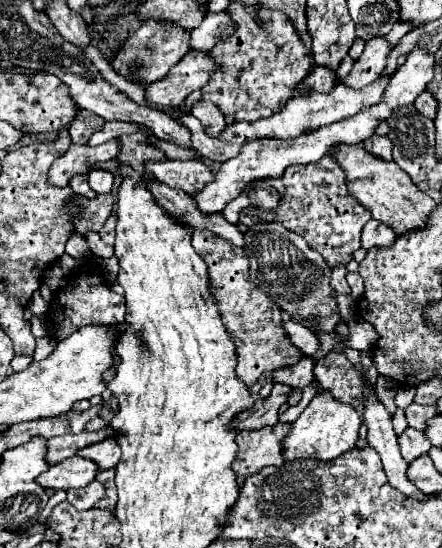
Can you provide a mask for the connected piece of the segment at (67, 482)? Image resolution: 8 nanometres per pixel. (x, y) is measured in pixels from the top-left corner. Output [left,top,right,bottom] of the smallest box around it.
[37,456,97,490]

